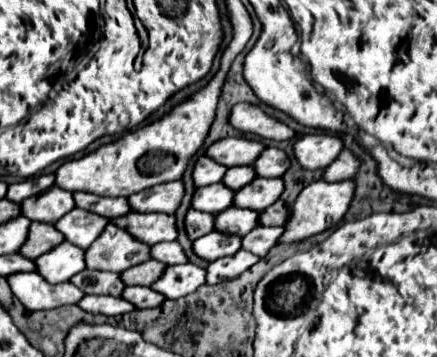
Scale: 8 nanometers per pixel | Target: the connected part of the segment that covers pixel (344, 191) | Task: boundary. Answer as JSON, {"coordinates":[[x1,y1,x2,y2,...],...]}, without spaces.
{"coordinates":[[317,180,309,186,305,186,289,210,289,220,283,226,285,232,283,232,283,238,279,238,279,244,293,244,299,240,307,240,307,238,327,230,329,226,335,226,347,212,353,192,355,192,355,184,351,180,343,180,343,182]]}

